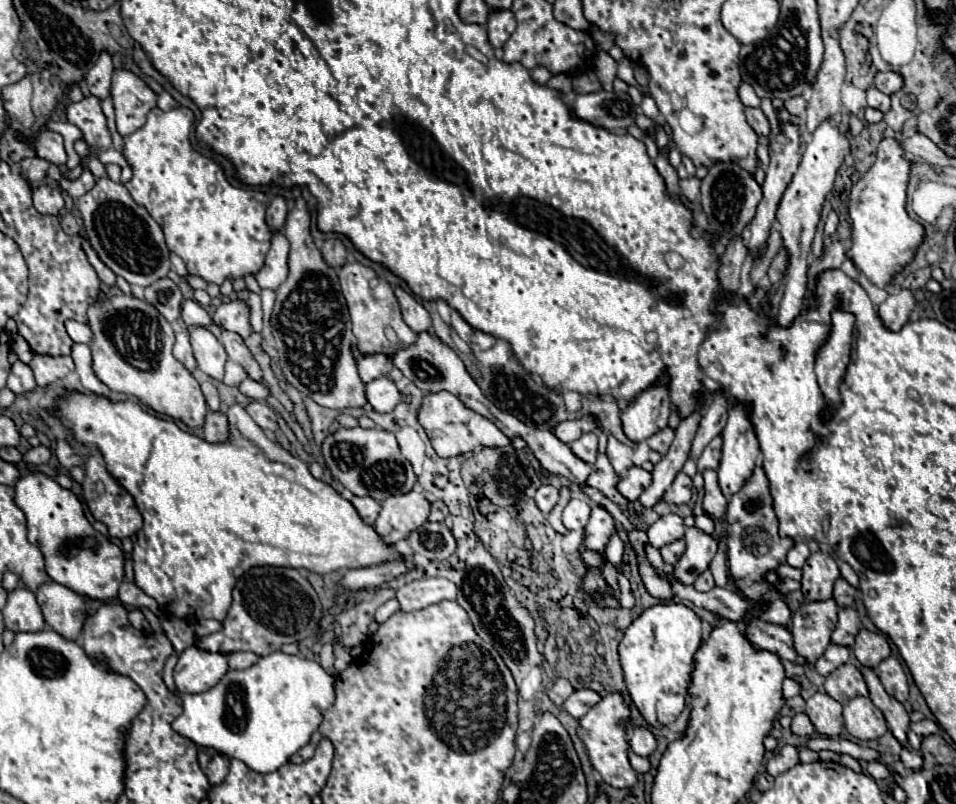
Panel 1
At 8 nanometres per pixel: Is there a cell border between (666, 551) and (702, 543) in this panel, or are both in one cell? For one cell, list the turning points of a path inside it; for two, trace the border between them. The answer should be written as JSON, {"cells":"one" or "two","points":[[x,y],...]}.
{"cells":"two","points":[[669,567],[675,566],[675,564],[677,564],[677,562],[681,559],[681,556],[685,553],[686,542],[684,539]]}

